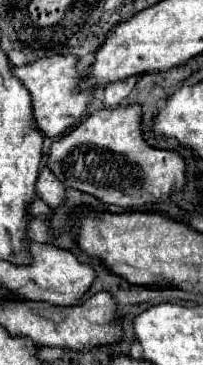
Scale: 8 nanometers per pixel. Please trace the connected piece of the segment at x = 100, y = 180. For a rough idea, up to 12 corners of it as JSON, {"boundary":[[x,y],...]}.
{"boundary":[[142,106],[102,108],[48,166],[106,204],[160,204],[186,160],[148,146]]}

